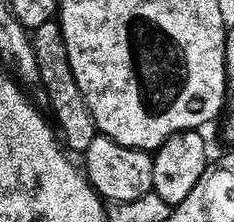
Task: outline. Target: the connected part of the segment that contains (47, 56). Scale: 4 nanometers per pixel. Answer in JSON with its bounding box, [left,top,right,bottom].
[30,20,98,155]

